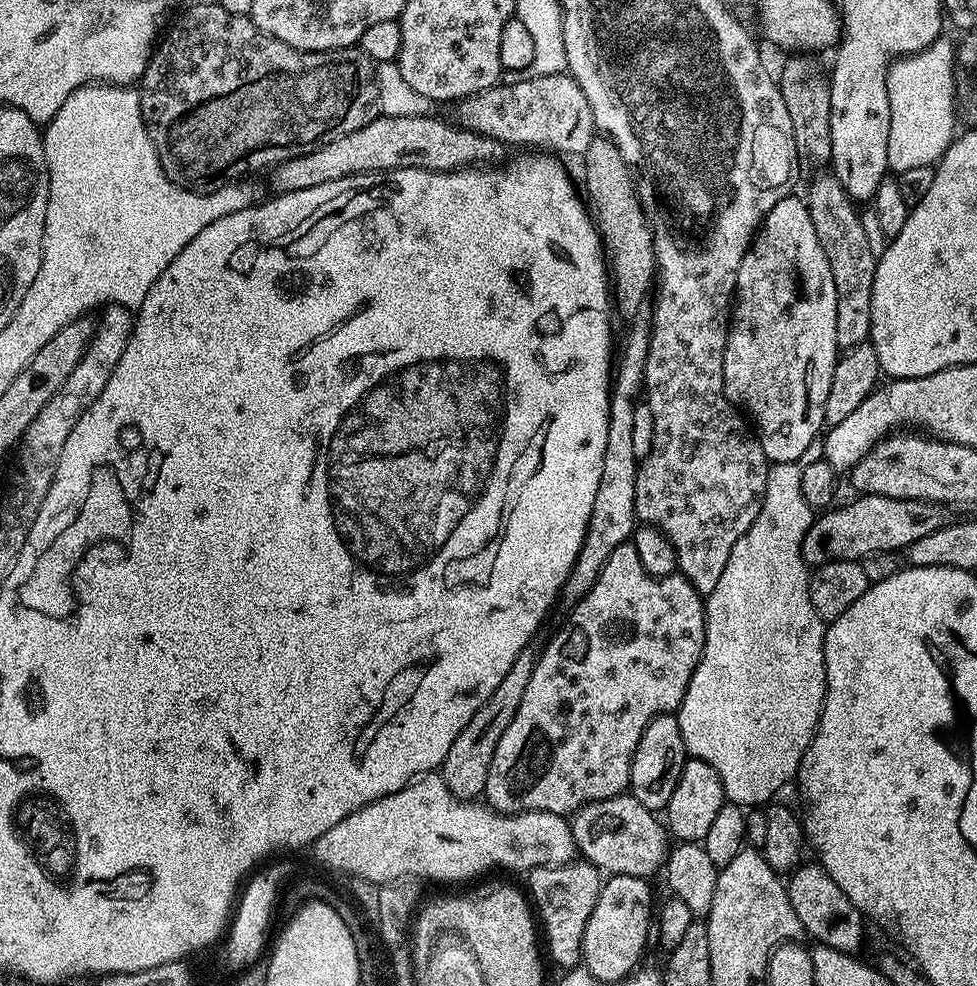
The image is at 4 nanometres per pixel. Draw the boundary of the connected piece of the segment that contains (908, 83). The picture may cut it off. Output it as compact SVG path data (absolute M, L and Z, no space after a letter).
M941 38L933 42L929 48L924 48L912 56L901 56L893 59L892 67L888 69L888 97L890 98L890 142L888 143L888 166L893 173L899 174L906 170L911 170L913 166L933 166L944 156L944 152L952 145L954 131L952 127L957 127L958 117L956 115L956 74L957 74L956 49L953 41Z

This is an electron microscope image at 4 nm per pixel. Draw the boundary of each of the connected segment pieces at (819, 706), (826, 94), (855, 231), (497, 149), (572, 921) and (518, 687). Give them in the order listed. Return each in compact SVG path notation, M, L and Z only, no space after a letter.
M817 438L810 442L796 461L782 462L781 464L773 463L769 467L766 478L766 494L762 498L762 510L758 510L758 518L754 518L750 530L746 530L746 534L742 534L742 538L738 538L738 542L734 542L734 550L730 550L730 558L726 558L726 570L722 570L722 578L718 578L718 586L714 586L714 590L707 593L704 606L704 625L706 626L704 653L690 678L686 698L682 698L682 706L675 713L678 726L682 730L685 753L691 759L706 762L706 766L714 766L718 778L722 778L725 801L730 804L741 805L748 810L767 805L773 799L771 796L779 788L784 788L791 780L793 783L797 779L802 758L816 733L816 727L820 721L820 711L824 709L824 695L828 685L826 670L824 669L826 621L820 617L818 610L814 610L814 602L810 598L810 590L808 589L810 568L804 563L804 555L800 552L806 530L810 530L814 519L813 508L808 505L806 498L802 498L802 470L812 462L812 452L824 452L823 439Z
M792 54L784 64L780 76L778 72L778 83L780 93L786 102L786 111L790 114L790 123L794 126L794 146L800 159L801 169L820 168L829 163L832 158L832 143L830 142L830 80L820 69L820 64L812 54Z
M834 174L820 176L808 188L806 203L810 222L814 222L814 234L818 234L818 242L826 254L826 262L830 262L830 274L834 278L834 290L838 302L838 318L834 322L836 331L836 347L847 350L865 343L872 336L872 299L876 285L876 266L878 263L877 249L872 249L872 240L856 213L857 205L846 194L846 190L838 182Z
M377 115L366 126L358 130L350 130L350 134L342 134L342 138L334 138L334 142L326 142L326 146L318 146L310 150L310 154L302 154L276 165L271 169L272 192L293 192L294 190L310 190L310 186L322 186L322 182L338 182L338 178L357 176L367 172L393 172L399 168L421 168L431 172L454 172L473 166L488 166L493 162L505 159L505 145L500 141L471 132L469 128L460 127L459 123L447 124L444 120L435 120L435 115L411 116L410 118L390 118Z
M583 858L562 866L549 868L533 868L527 873L527 891L531 903L538 913L542 925L542 936L548 939L546 952L552 955L554 963L560 970L575 968L581 963L582 938L586 930L586 922L590 922L590 914L594 914L596 896L600 893L602 873L593 864Z
M535 647L523 648L514 658L514 666L506 670L506 678L498 682L498 690L482 702L478 714L466 722L466 730L454 738L454 746L450 746L450 754L446 754L442 765L442 775L446 786L455 796L462 800L471 800L484 796L486 778L490 774L490 762L494 762L494 750L498 746L498 738L506 734L506 726L514 722L514 714L518 714L518 706L522 706L522 694L526 694L526 686L530 686L530 678L536 669L538 652Z

